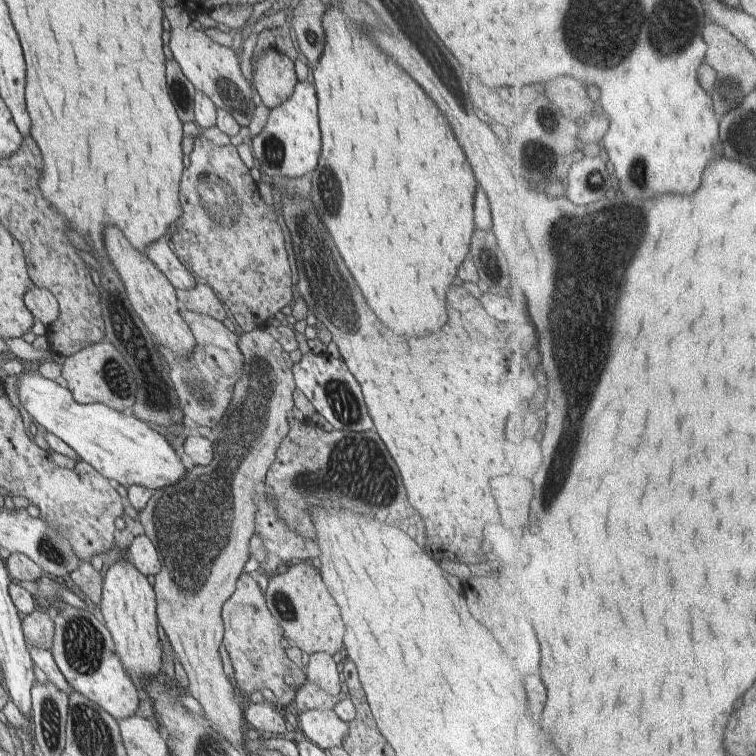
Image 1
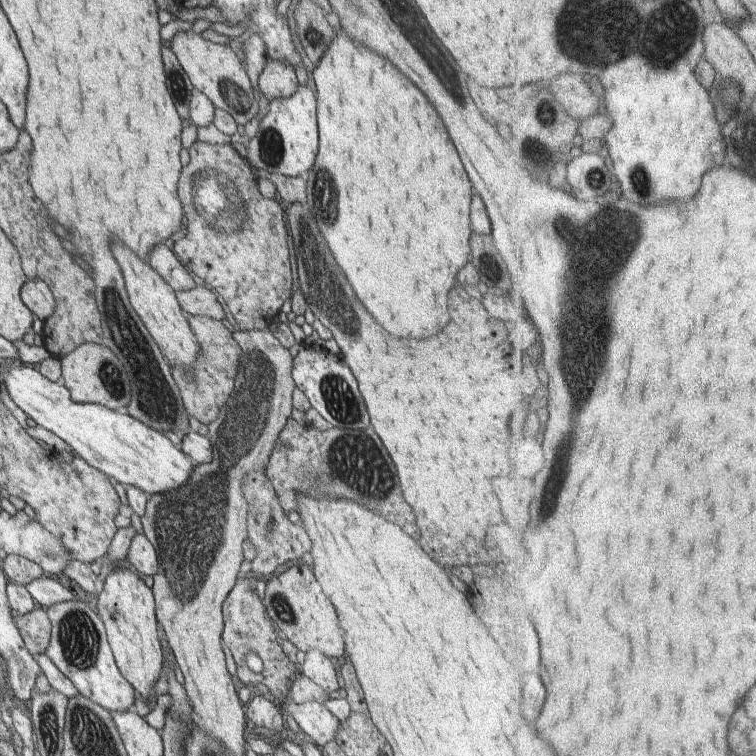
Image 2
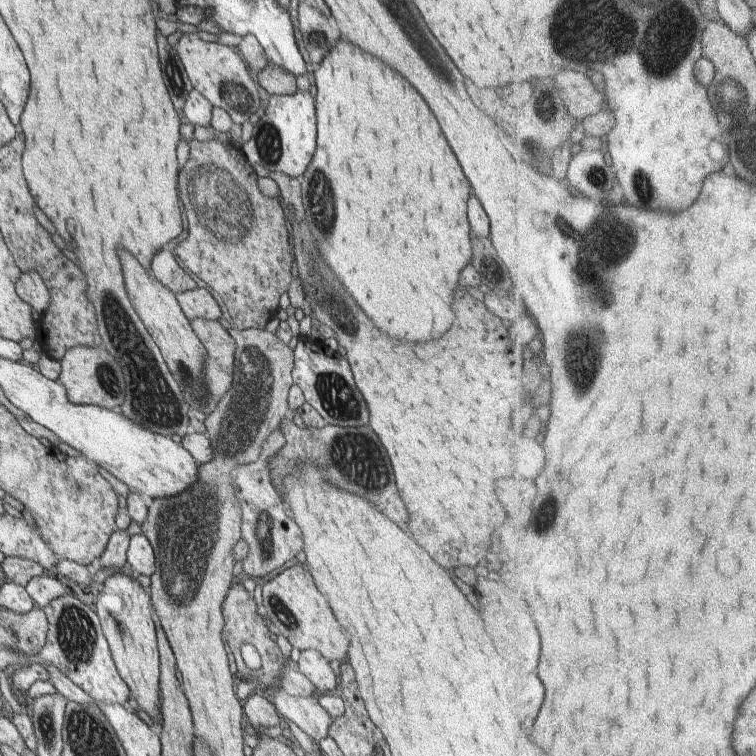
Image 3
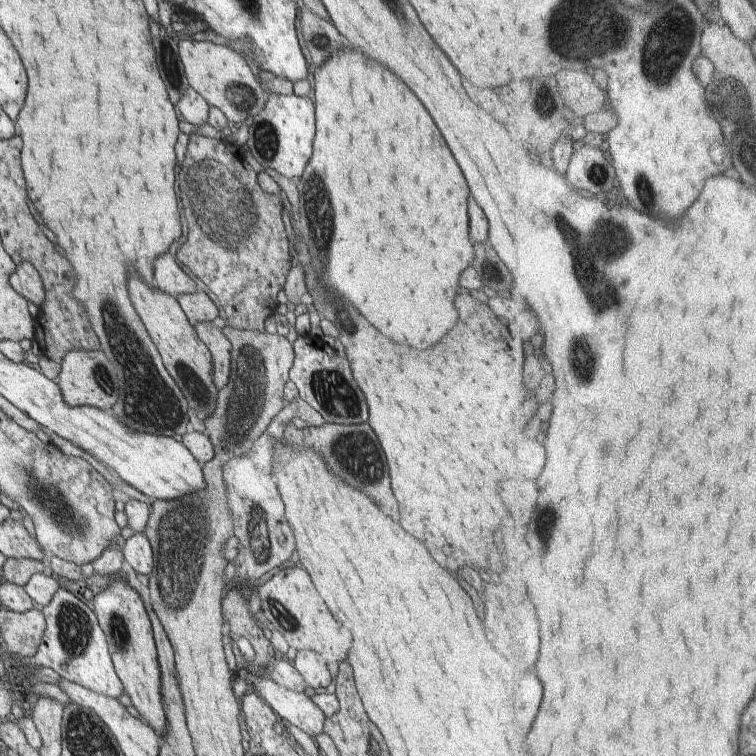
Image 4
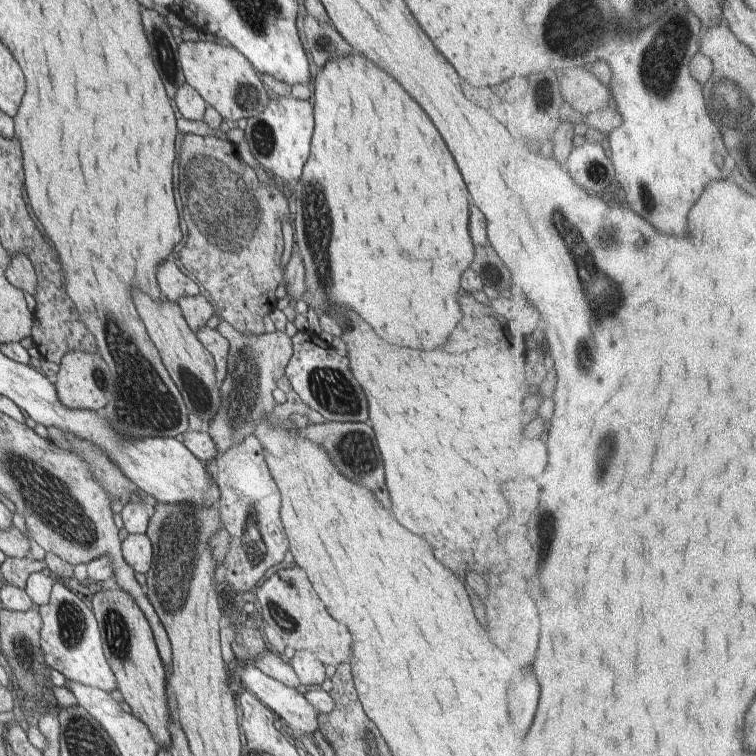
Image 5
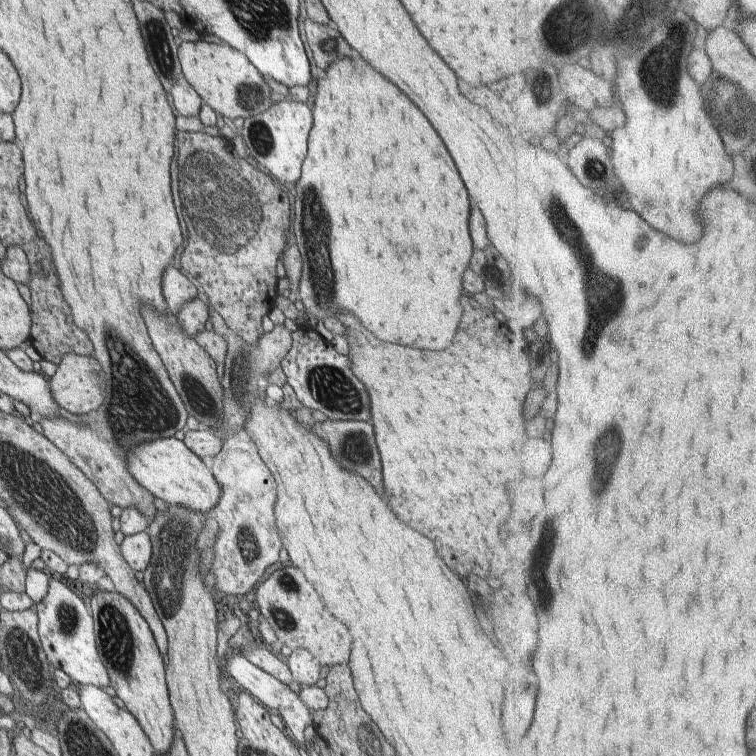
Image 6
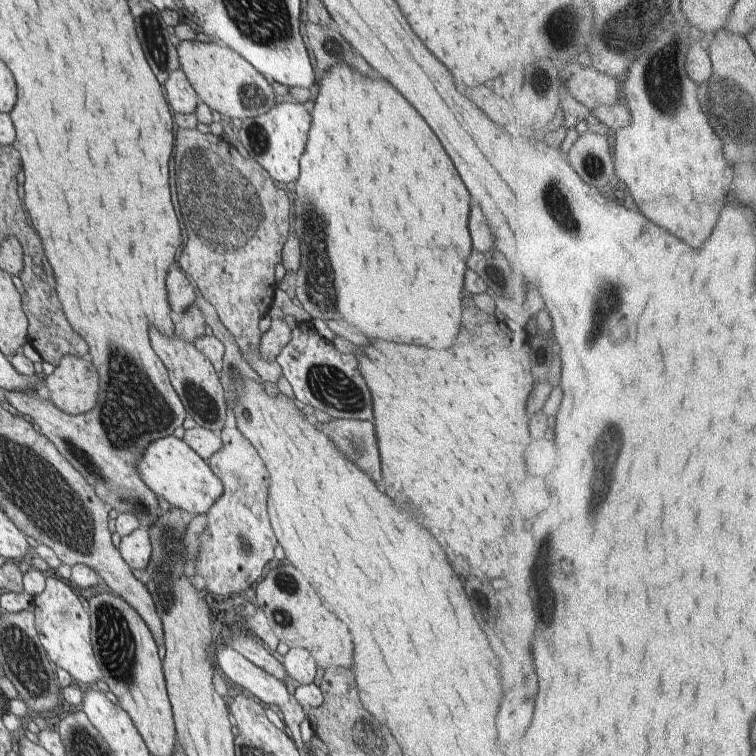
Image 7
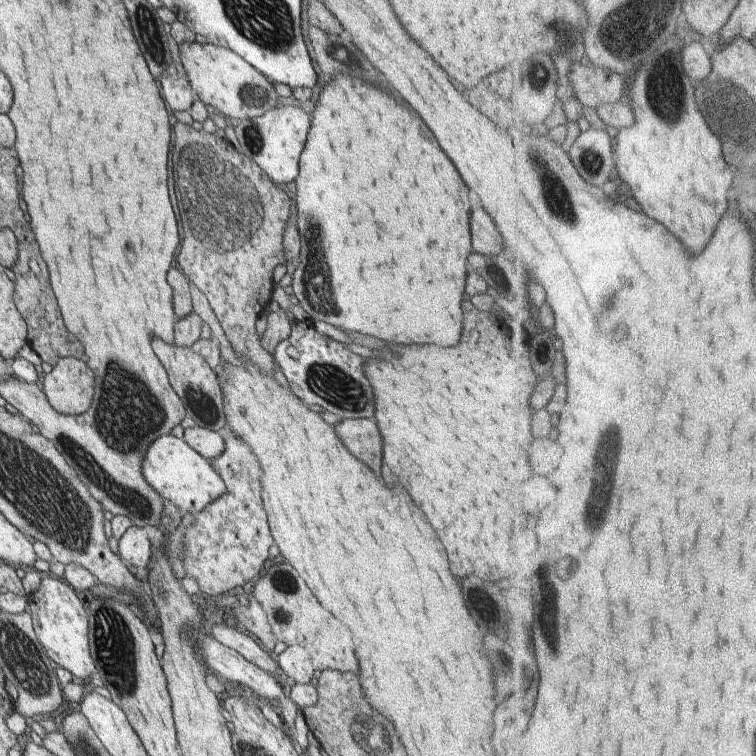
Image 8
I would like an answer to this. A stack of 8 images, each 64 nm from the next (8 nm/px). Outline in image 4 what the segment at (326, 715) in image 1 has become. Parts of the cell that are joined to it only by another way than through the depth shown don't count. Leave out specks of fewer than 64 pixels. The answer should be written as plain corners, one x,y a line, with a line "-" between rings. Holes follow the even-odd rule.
267,675
248,677
255,690
270,705
282,722
294,724
312,738
324,733
327,716
305,693
287,690

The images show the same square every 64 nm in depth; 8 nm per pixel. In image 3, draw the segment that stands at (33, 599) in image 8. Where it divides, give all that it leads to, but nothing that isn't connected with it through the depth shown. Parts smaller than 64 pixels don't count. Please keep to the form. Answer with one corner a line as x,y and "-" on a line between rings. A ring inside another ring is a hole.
74,594
54,599
42,609
49,622
49,631
45,647
36,656
36,663
56,666
96,702
127,706
131,690
118,674
97,612
82,603

